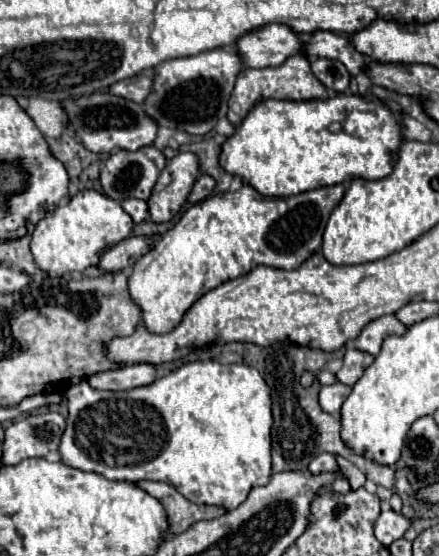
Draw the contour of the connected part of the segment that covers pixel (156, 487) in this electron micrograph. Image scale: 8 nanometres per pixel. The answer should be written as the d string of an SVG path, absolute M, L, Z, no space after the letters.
M138 482L142 490L146 490L150 496L158 498L164 508L168 510L168 522L170 522L170 534L180 534L186 528L190 528L194 522L210 520L220 514L224 514L224 508L218 506L198 506L190 500L186 500L174 486L164 482Z

